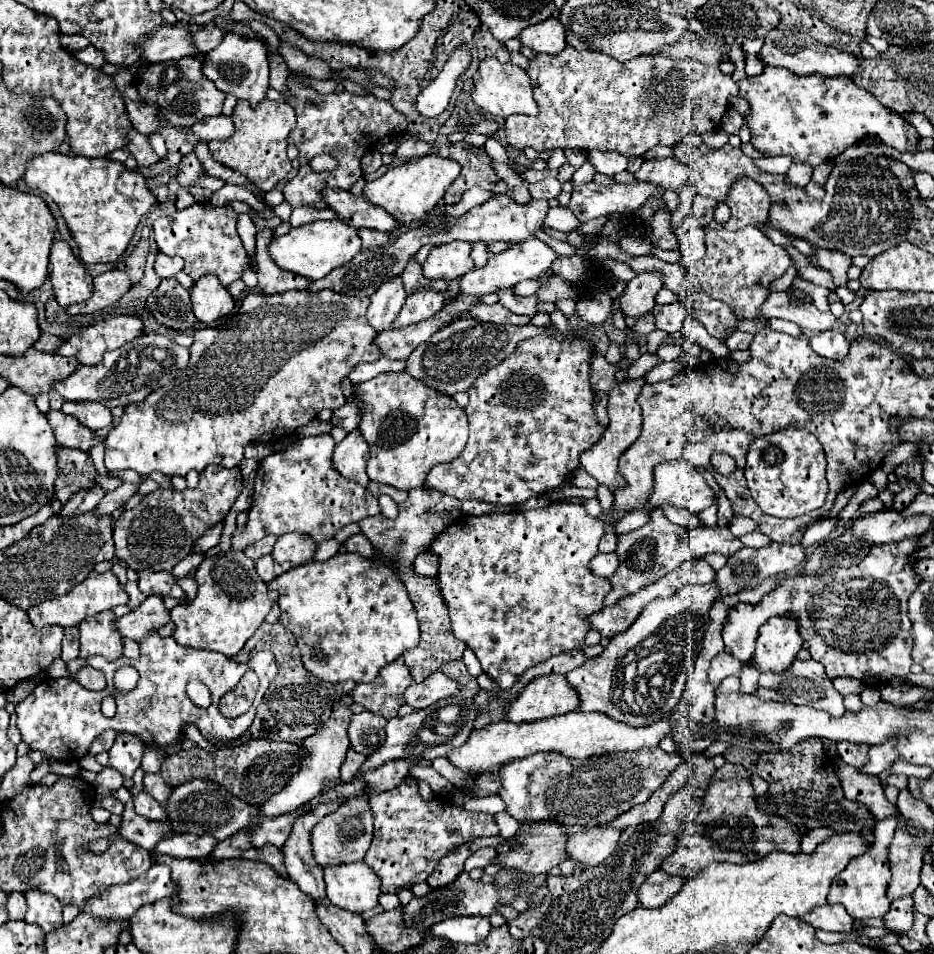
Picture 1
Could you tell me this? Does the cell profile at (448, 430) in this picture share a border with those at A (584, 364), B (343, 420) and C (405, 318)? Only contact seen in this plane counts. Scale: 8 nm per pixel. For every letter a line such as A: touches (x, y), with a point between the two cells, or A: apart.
A: touches (460, 450)
B: touches (361, 416)
C: apart

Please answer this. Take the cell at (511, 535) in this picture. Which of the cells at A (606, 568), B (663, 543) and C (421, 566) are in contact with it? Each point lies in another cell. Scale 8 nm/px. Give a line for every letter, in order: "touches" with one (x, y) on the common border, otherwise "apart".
A: touches (593, 571)
B: touches (608, 592)
C: touches (438, 559)

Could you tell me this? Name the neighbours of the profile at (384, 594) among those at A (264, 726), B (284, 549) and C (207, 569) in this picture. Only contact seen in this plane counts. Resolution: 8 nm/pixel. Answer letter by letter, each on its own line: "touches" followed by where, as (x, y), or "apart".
A: touches (301, 659)
B: touches (302, 564)
C: touches (272, 590)

